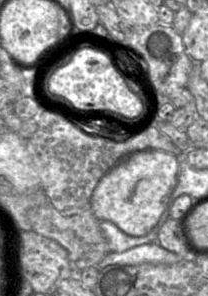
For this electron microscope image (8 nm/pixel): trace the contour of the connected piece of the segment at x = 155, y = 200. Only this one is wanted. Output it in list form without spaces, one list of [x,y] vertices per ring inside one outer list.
[[[161,150],[136,152],[121,160],[98,183],[93,193],[93,213],[100,221],[111,221],[129,236],[147,235],[159,222],[174,191],[179,176],[176,155]]]

